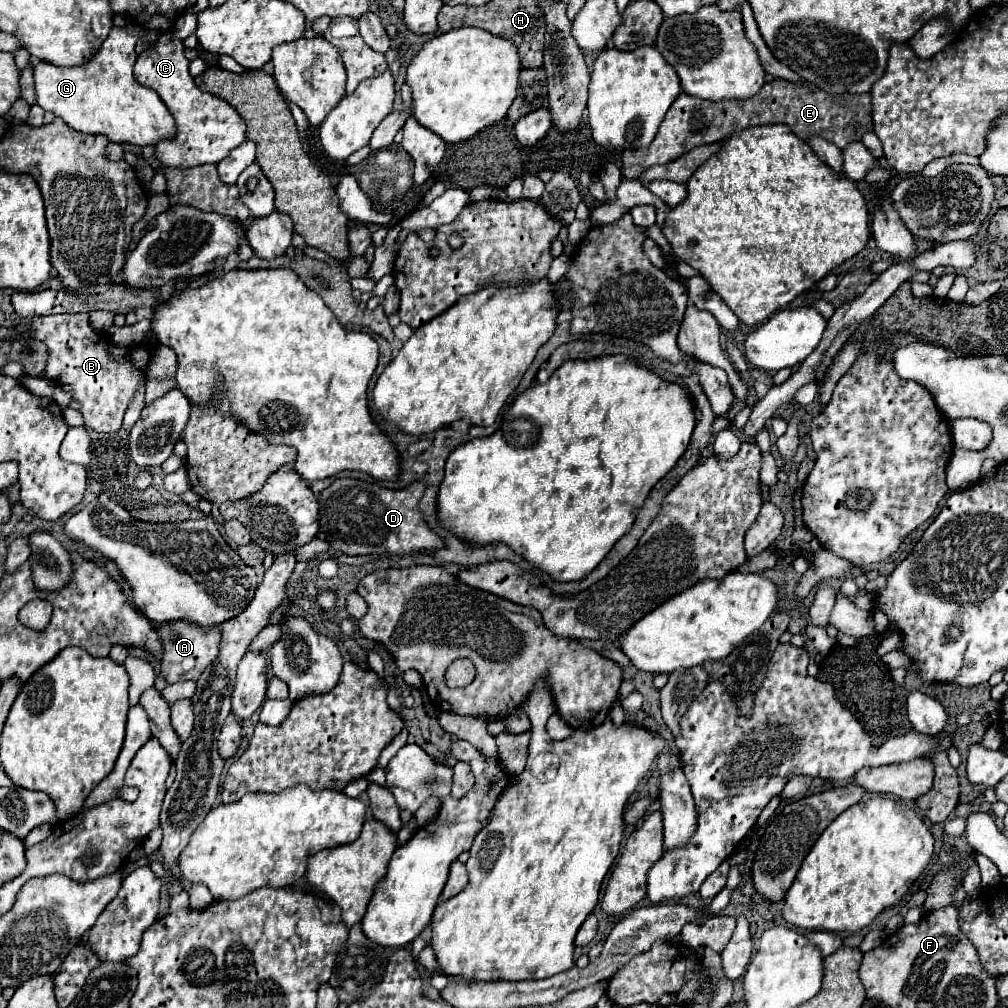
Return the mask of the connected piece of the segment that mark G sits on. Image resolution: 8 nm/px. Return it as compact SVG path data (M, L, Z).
M113 25L107 39L101 43L99 51L91 55L91 61L85 61L77 67L59 67L47 61L37 61L33 65L33 81L35 81L35 93L37 93L37 105L41 105L45 111L55 113L55 117L61 117L69 127L83 133L103 133L115 143L133 143L133 145L155 145L159 139L169 139L175 133L175 121L161 97L149 89L139 85L133 79L133 65L137 59L135 43L139 39L141 27L117 27Z

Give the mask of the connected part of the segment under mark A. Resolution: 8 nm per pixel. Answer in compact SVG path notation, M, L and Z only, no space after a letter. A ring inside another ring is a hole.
M167 621L155 627L161 643L163 643L163 659L161 659L161 673L167 679L167 683L187 681L187 679L199 679L199 675L213 663L213 659L219 655L219 643L221 643L221 629L219 625L201 627L191 621Z

